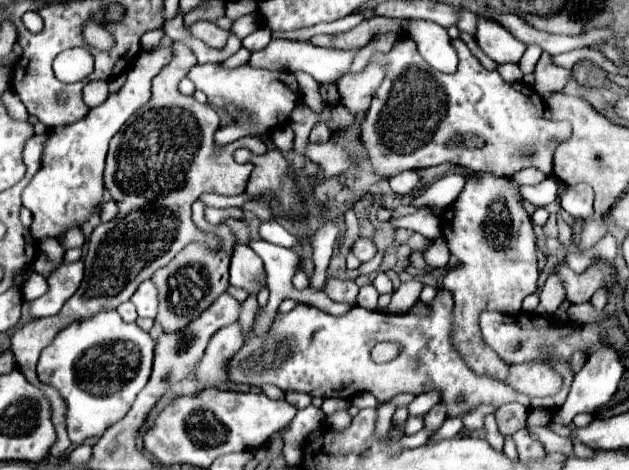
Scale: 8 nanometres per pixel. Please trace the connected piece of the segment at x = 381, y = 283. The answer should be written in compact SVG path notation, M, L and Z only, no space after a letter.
M379 271L379 275L373 279L373 283L371 283L377 291L379 291L379 295L385 295L385 293L393 293L393 285L391 285L391 279L383 273L383 271Z

